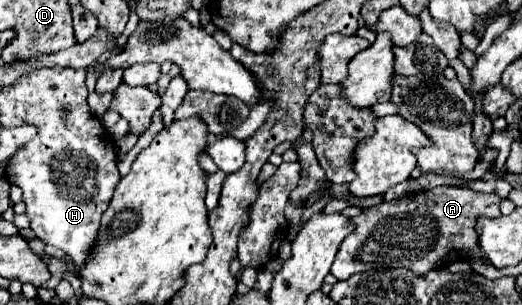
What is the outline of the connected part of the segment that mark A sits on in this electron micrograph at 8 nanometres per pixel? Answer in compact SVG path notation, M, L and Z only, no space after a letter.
M439 186L439 188L427 190L427 192L405 194L405 196L401 196L401 198L391 200L391 202L381 202L381 204L377 204L377 206L365 208L359 216L355 216L355 218L353 218L353 222L357 224L357 228L355 228L355 230L353 230L353 232L343 240L343 244L341 244L341 248L339 248L337 256L335 256L333 266L331 266L331 274L333 274L337 280L345 280L345 278L349 278L349 276L353 276L353 274L357 274L357 272L369 272L369 270L381 270L381 268L409 268L413 274L423 276L423 274L427 274L427 272L431 272L431 270L435 270L435 268L445 268L445 266L449 266L449 264L453 264L453 262L459 262L459 260L485 260L485 262L489 262L489 258L483 258L485 254L483 254L483 250L481 250L481 246L479 246L479 234L477 234L477 230L475 230L475 224L477 224L477 218L481 218L481 216L499 218L499 216L501 216L499 202L501 202L501 198L499 198L499 196L495 196L495 194L475 192L475 190L471 190L471 188Z

